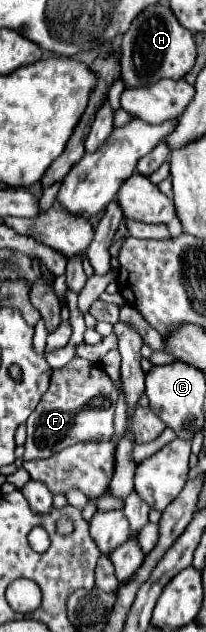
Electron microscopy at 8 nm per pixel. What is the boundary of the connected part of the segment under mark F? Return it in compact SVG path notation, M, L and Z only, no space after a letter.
M74 356L64 368L52 370L50 388L40 400L40 406L30 414L28 440L24 462L44 458L44 454L56 454L76 442L110 442L114 440L114 410L118 402L118 388L106 374L102 364L94 364L86 358Z

